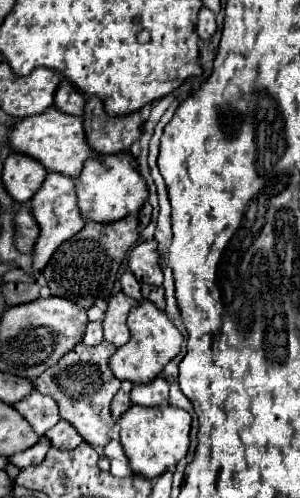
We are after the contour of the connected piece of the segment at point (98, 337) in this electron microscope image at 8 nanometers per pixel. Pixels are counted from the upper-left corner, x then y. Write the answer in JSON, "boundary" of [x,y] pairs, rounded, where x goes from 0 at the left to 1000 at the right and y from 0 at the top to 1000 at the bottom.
{"boundary":[[[293,647],[293,659],[287,659],[273,687],[287,695],[327,695],[340,683],[347,683],[340,679],[340,647]]]}

